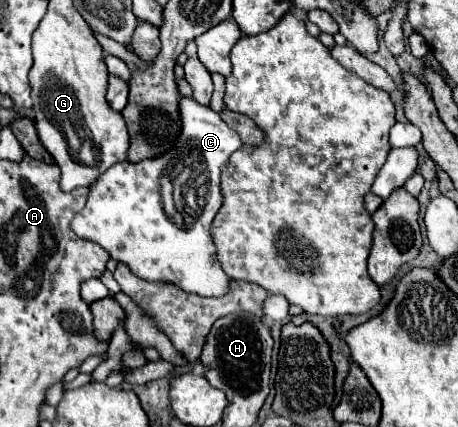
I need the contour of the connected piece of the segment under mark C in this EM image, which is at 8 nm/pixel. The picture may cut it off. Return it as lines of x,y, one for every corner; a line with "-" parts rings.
180,97
180,137
176,147
172,147
164,157
152,157
140,163
116,163
112,165
100,181
88,187
88,201
84,209
72,219
72,231
86,241
96,241
110,257
118,263
132,267
132,271
152,283
172,283
182,291
220,297
230,289
230,277
222,271
216,259
216,247
210,237
210,223
220,209
220,167
228,157
242,147
240,137
230,129
220,115
210,107
198,105
194,99

